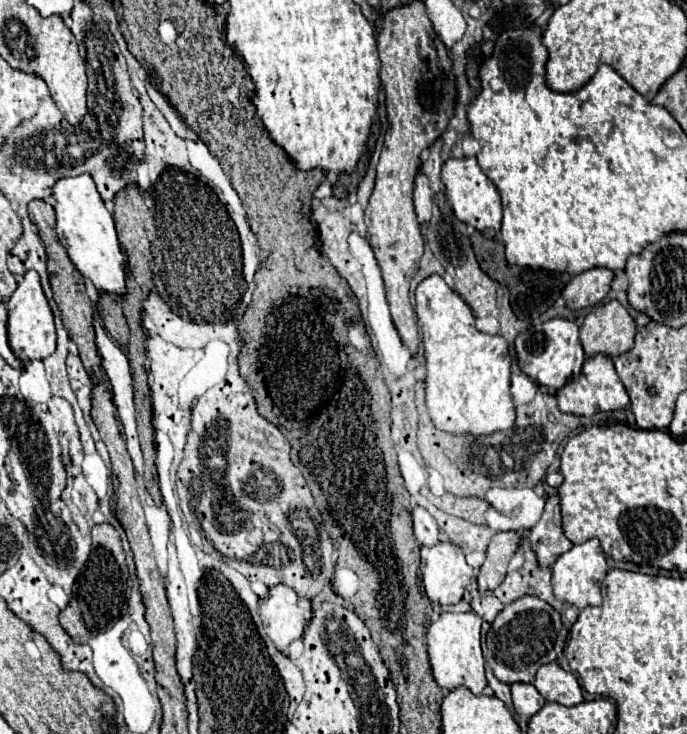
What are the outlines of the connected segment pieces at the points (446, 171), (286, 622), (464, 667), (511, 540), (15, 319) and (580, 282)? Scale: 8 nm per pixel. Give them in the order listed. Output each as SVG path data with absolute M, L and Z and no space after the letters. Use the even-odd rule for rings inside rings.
M447 159L441 171L441 181L445 183L447 201L451 203L455 217L481 231L483 237L493 239L497 235L497 229L501 227L501 197L497 195L497 187L493 185L493 181L481 171L477 159Z
M275 585L259 603L259 615L265 633L279 651L285 651L295 639L303 635L307 619L297 603L297 593L285 585Z
M475 611L467 613L441 613L437 621L431 623L427 629L427 647L429 647L429 659L433 667L435 681L441 689L455 689L459 685L465 685L475 695L481 695L481 691L487 685L485 679L485 659L481 655L481 617Z
M501 531L495 533L489 547L487 547L487 559L479 569L477 583L481 591L493 591L497 589L505 575L507 575L507 565L511 555L519 547L519 533L517 531Z
M27 271L23 281L17 285L15 293L7 301L7 337L9 347L21 361L45 359L55 351L55 325L53 313L45 299L45 293L39 283L39 275L35 271Z
M595 267L585 273L575 275L567 283L567 287L561 291L561 297L565 299L567 309L577 311L577 309L597 305L601 299L607 297L613 277L615 277L615 273L609 269L603 269L603 267Z

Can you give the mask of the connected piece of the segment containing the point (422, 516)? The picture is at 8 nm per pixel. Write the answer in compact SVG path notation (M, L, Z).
M423 507L413 509L413 533L419 545L435 545L439 543L439 525L431 517L431 513Z

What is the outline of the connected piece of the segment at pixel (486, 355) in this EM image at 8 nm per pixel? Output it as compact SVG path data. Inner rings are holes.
M441 275L425 277L415 289L415 313L425 349L425 403L433 425L449 433L489 435L515 423L509 393L511 357L501 335L477 331L469 303L455 293Z

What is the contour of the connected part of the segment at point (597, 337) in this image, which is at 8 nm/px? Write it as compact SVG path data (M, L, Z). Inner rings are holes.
M611 299L595 307L583 321L579 335L583 351L587 357L603 353L607 357L617 357L631 349L637 333L637 325L627 309Z

